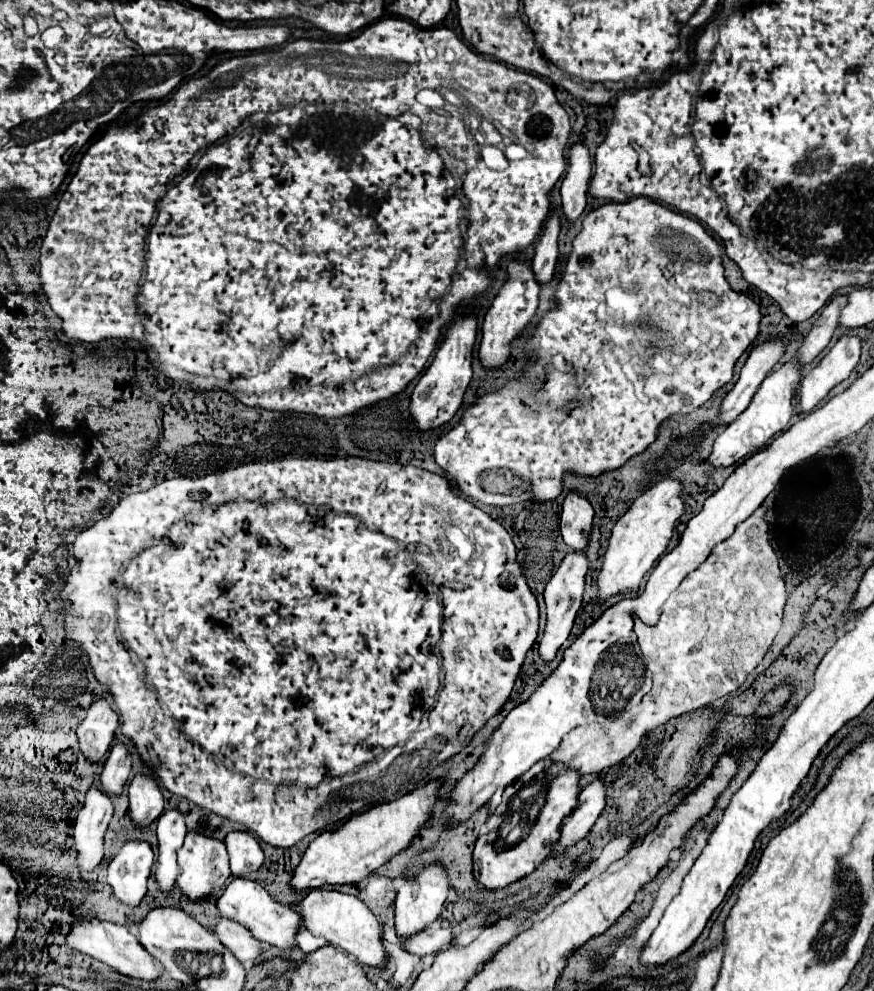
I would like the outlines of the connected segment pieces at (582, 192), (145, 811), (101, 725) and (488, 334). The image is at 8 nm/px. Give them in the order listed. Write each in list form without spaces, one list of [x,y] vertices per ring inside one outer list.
[[[574,143],[568,151],[568,169],[562,181],[562,211],[568,221],[576,221],[586,207],[586,191],[592,173],[592,157],[584,143]]]
[[[138,775],[128,787],[130,797],[130,819],[136,827],[150,827],[164,811],[164,799],[158,783],[152,777]]]
[[[100,699],[88,709],[88,715],[80,723],[76,735],[80,751],[90,763],[98,763],[110,749],[116,727],[118,727],[118,715],[104,699]]]
[[[510,261],[506,265],[506,281],[500,287],[498,295],[492,301],[492,307],[488,309],[486,317],[484,317],[484,325],[482,325],[482,347],[480,347],[480,361],[490,367],[490,369],[498,369],[500,365],[504,365],[510,357],[510,345],[512,341],[526,329],[526,325],[530,323],[530,319],[534,317],[536,309],[538,309],[538,291],[540,285],[534,277],[534,271],[528,263],[522,261]]]

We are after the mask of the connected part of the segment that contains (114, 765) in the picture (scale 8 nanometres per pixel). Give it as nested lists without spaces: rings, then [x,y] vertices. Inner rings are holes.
[[[114,745],[110,751],[110,757],[104,763],[104,769],[100,773],[100,783],[106,795],[118,797],[124,791],[124,785],[128,781],[132,767],[132,755],[128,753],[126,745]]]

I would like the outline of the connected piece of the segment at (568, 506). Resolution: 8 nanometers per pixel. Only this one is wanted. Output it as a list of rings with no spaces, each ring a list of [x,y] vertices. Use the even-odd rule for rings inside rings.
[[[570,493],[564,499],[562,515],[560,515],[560,531],[564,543],[572,551],[582,551],[588,547],[588,535],[592,533],[592,517],[594,517],[594,509],[586,501],[586,497],[578,493]]]

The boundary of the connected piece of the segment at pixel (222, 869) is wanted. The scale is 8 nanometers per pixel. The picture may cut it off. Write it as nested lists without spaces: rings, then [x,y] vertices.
[[[188,833],[184,845],[178,849],[178,865],[182,867],[182,873],[178,877],[178,889],[188,901],[204,901],[216,893],[220,893],[226,887],[230,873],[228,867],[228,853],[226,845],[218,839],[210,839],[200,833]]]

